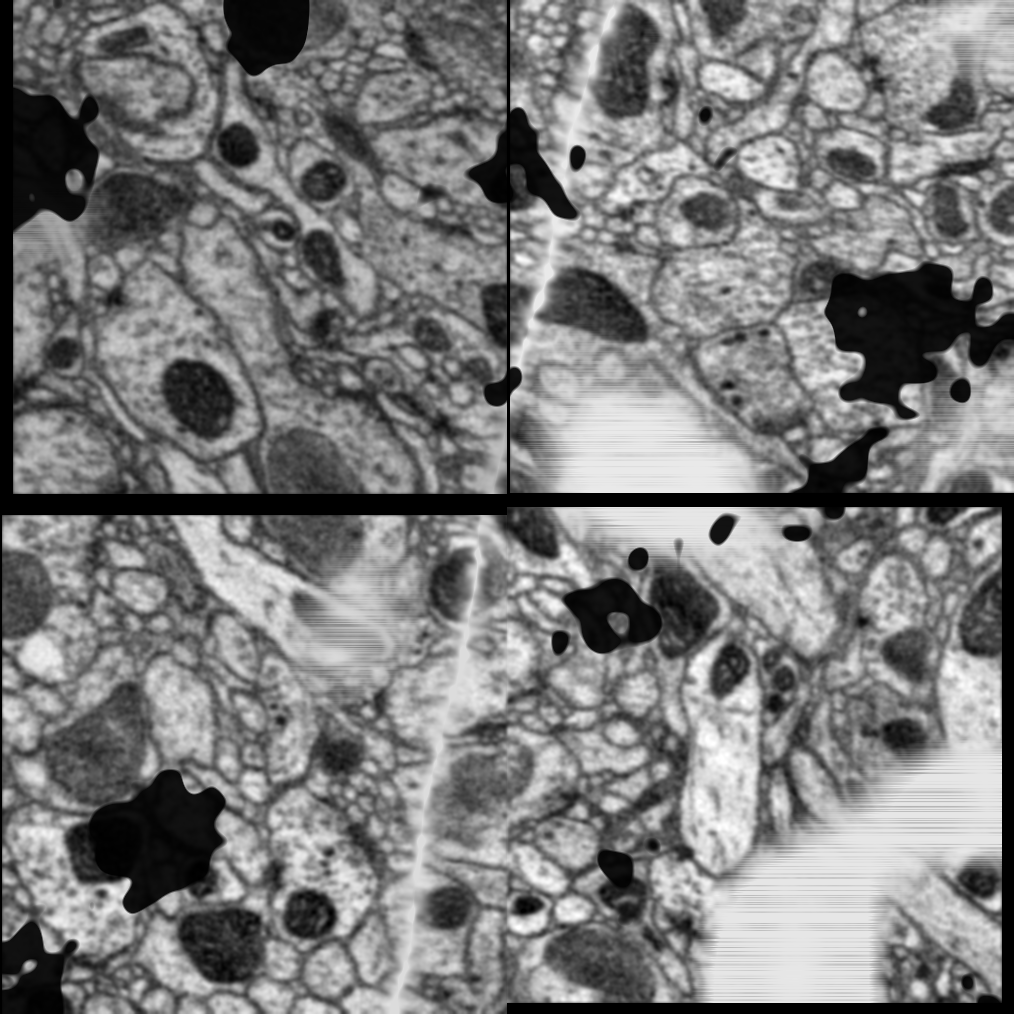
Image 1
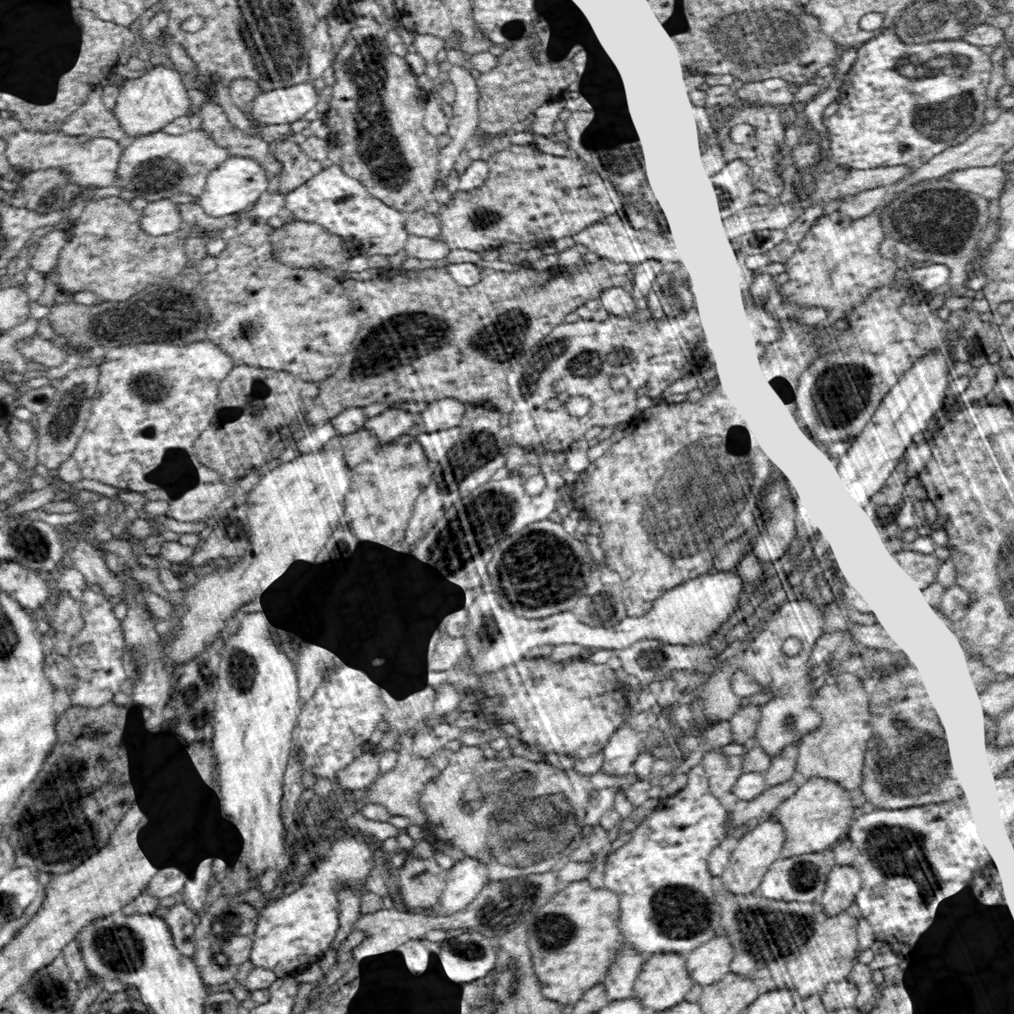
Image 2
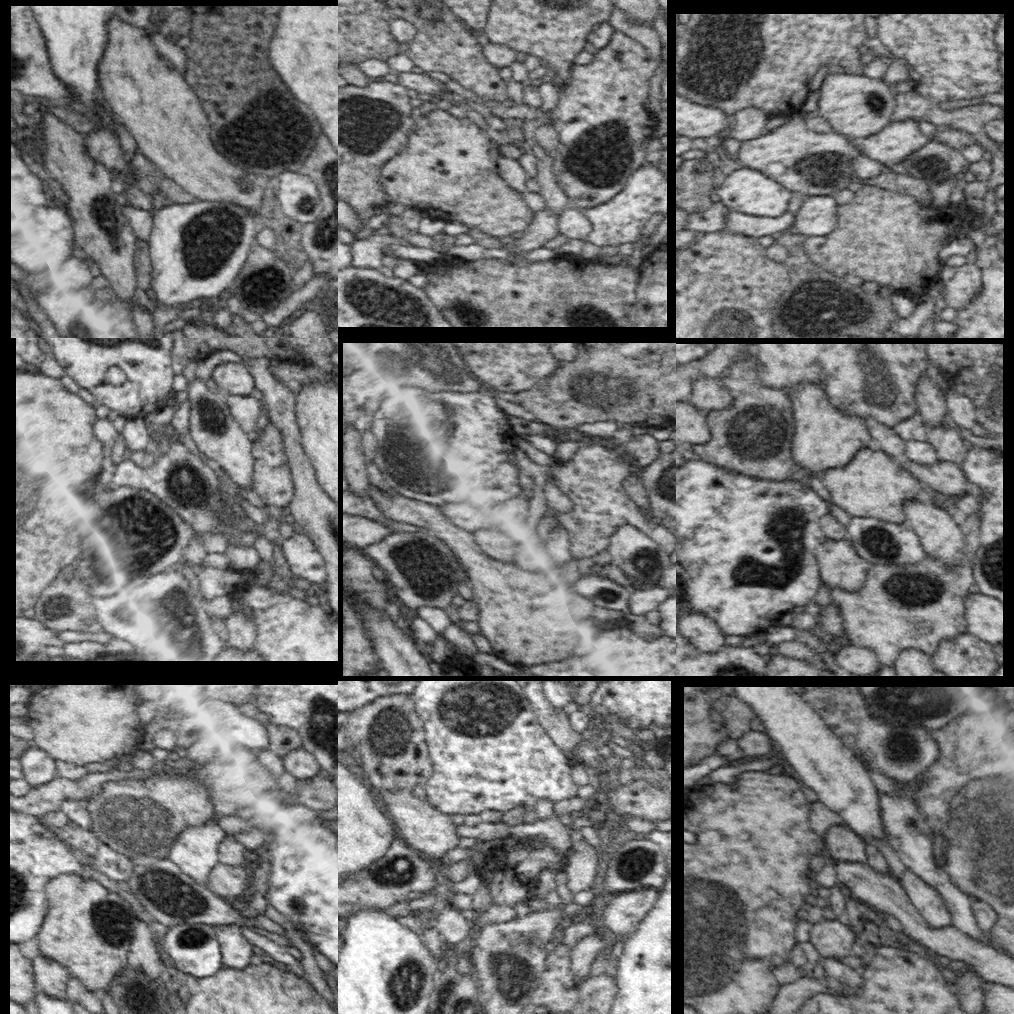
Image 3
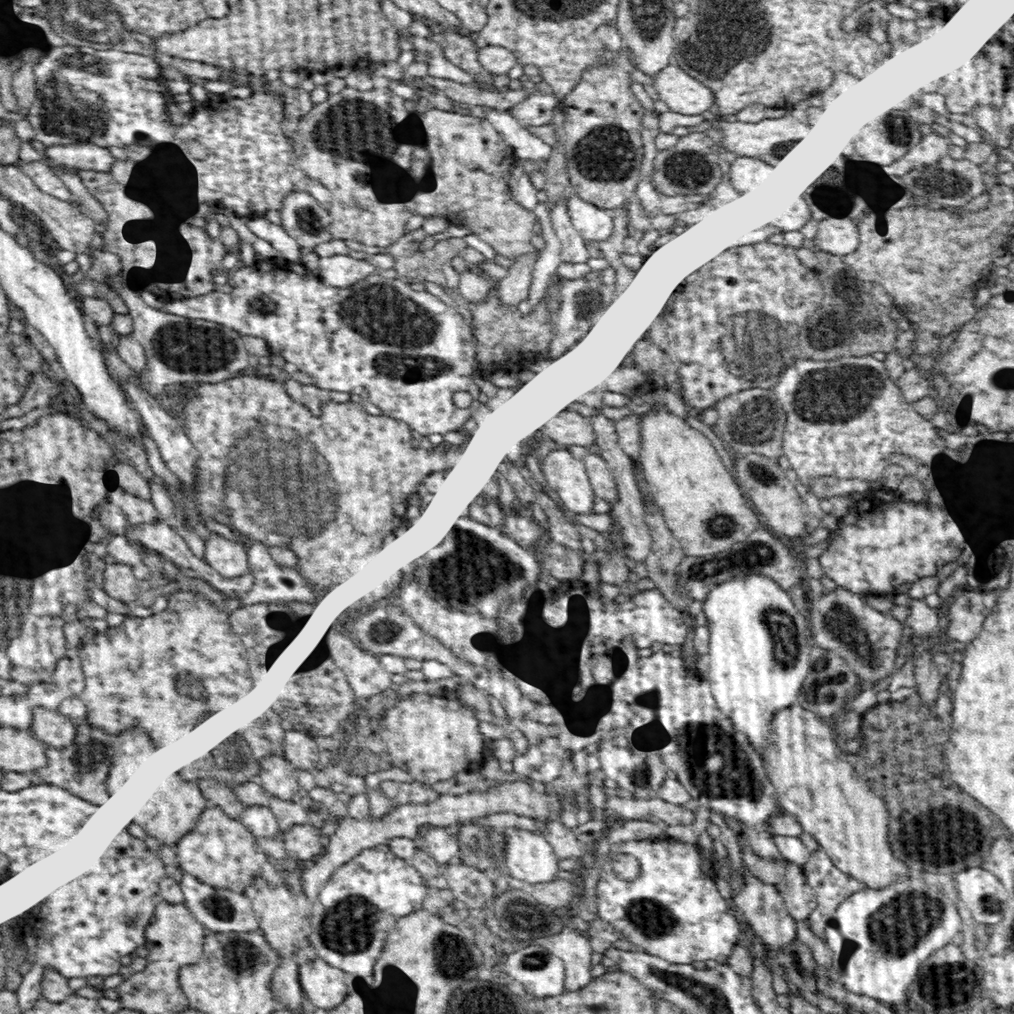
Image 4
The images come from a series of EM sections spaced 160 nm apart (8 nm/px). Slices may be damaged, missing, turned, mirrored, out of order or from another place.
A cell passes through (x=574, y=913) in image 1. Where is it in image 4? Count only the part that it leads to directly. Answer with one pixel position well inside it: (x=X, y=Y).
(x=576, y=951)

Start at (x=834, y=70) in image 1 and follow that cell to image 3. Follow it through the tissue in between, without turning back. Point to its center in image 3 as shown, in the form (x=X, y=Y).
(x=860, y=108)

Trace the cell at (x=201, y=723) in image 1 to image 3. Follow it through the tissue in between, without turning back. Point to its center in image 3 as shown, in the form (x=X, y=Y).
(x=825, y=442)

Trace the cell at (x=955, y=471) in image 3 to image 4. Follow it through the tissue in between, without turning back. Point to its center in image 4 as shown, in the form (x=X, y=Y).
(x=302, y=842)

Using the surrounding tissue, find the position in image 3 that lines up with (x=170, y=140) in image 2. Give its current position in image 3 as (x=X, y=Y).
(x=824, y=135)

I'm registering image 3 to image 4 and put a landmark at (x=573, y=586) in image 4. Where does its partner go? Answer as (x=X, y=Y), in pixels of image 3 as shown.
(x=224, y=540)

